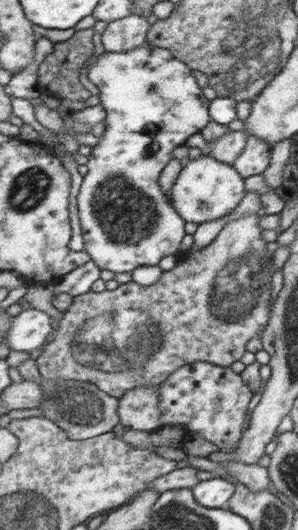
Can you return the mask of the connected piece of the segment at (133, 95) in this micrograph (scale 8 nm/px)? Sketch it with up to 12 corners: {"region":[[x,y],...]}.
{"region":[[168,49],[104,52],[107,111],[77,198],[84,248],[114,273],[181,254],[158,185],[212,121]]}

